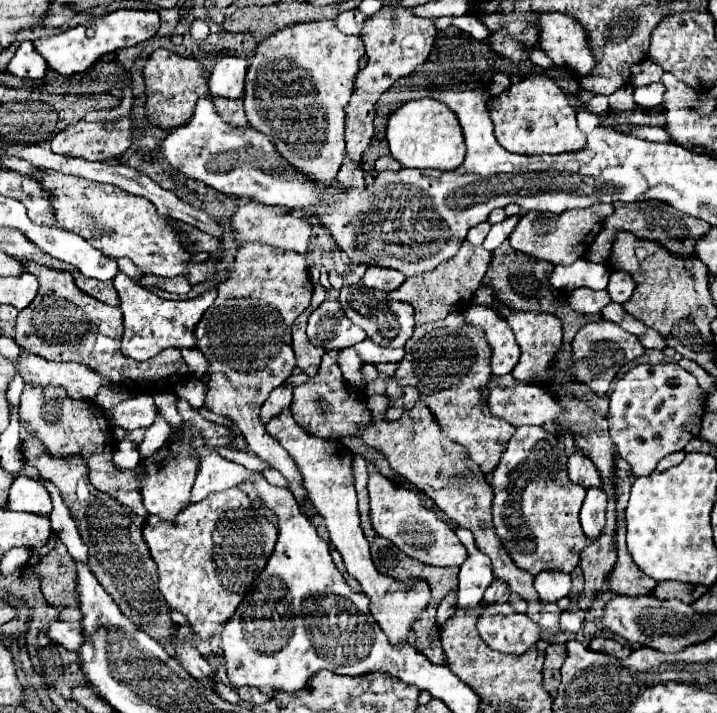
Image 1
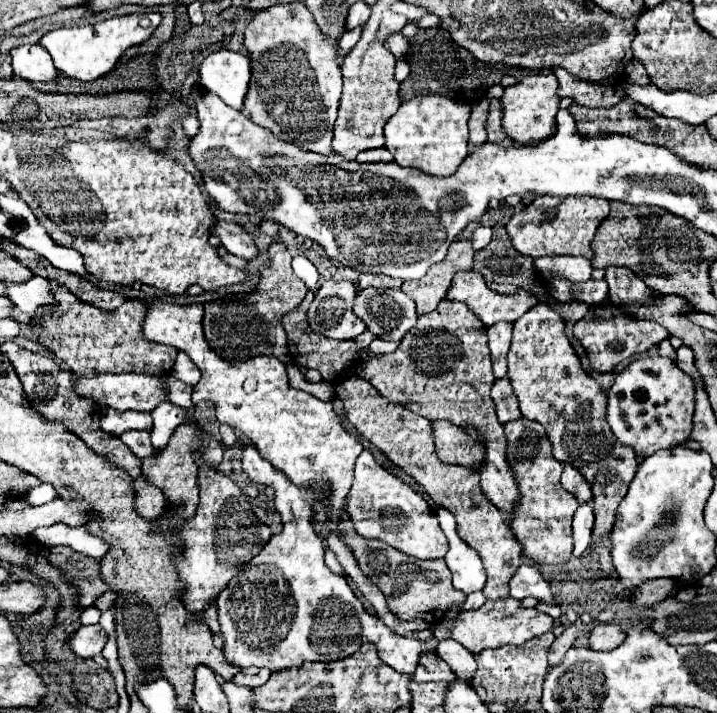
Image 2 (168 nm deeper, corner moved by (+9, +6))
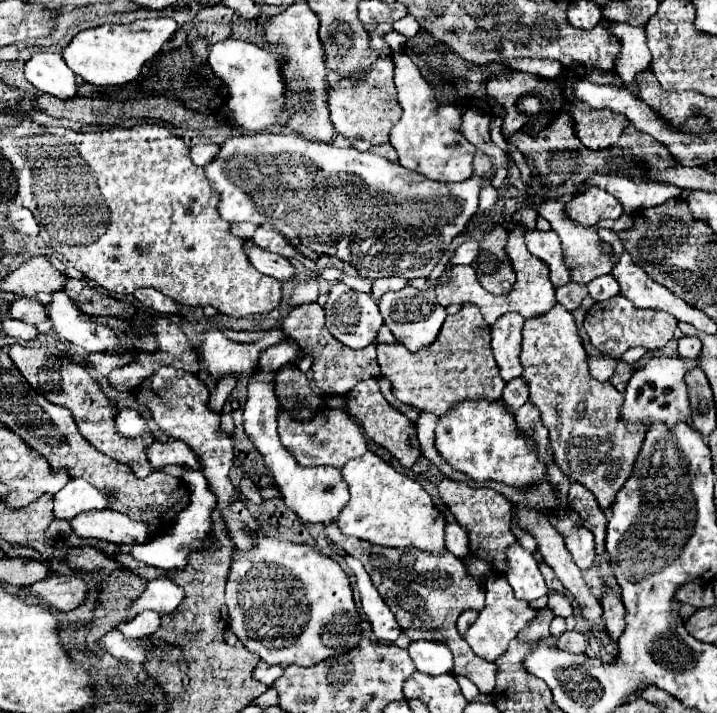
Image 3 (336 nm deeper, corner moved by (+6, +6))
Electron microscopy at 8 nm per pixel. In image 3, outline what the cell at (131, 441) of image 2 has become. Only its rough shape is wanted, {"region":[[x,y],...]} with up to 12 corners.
{"region":[[180,440],[154,442],[148,458],[154,468],[180,464],[202,468],[200,456]]}

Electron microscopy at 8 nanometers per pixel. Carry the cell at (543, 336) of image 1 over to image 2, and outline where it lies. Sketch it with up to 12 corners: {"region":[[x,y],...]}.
{"region":[[563,320],[513,322],[507,376],[559,462],[593,490],[591,548],[637,472]]}

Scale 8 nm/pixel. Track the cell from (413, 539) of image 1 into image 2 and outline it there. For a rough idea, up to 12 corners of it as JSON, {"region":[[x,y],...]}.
{"region":[[363,450],[345,500],[363,538],[413,558],[449,550],[421,494]]}

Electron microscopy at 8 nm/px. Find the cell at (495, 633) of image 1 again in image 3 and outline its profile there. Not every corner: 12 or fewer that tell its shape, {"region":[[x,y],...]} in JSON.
{"region":[[504,574],[486,582],[486,606],[462,636],[494,662],[536,610]]}

